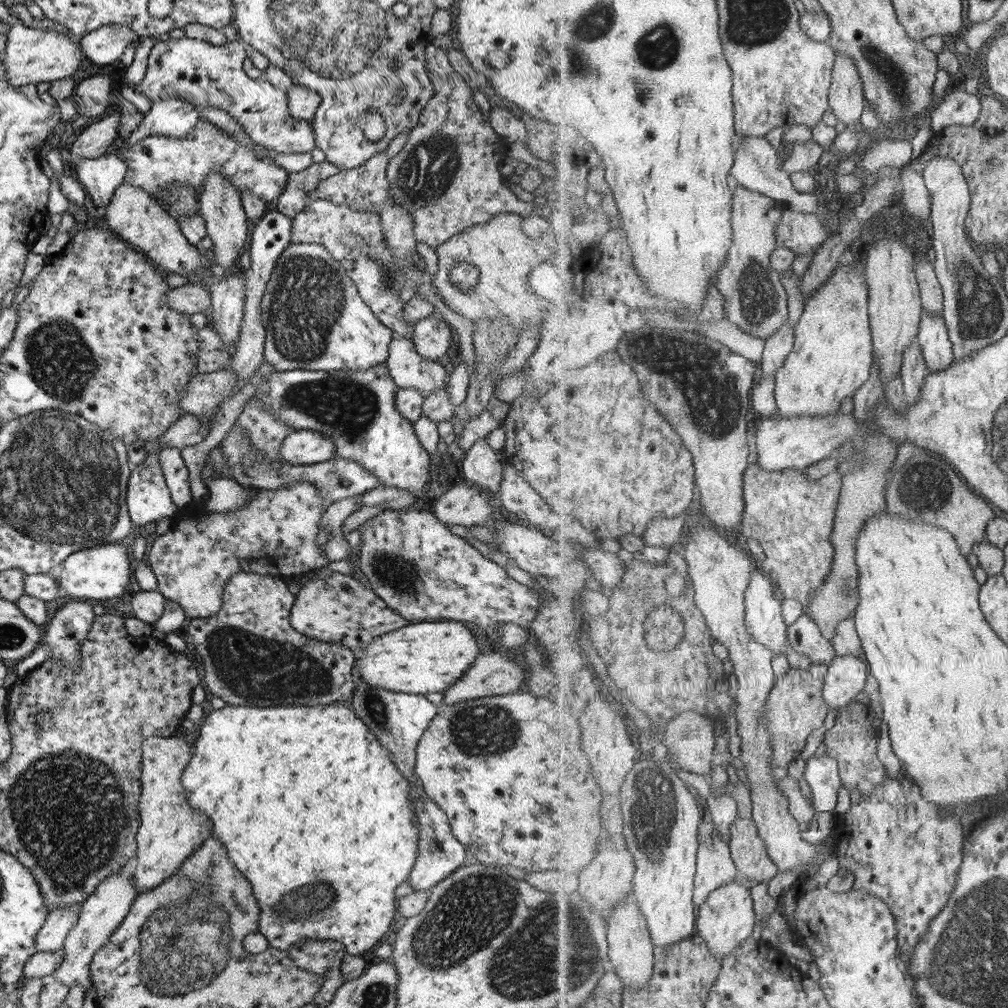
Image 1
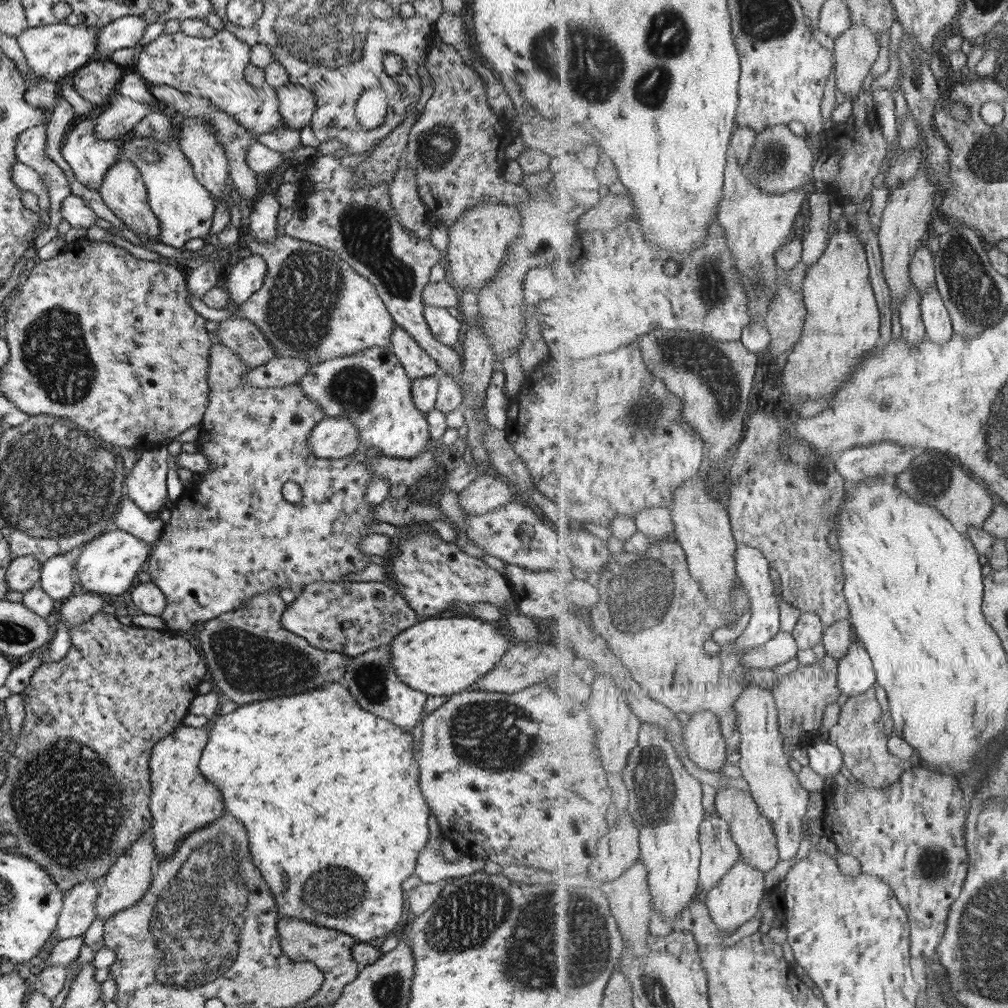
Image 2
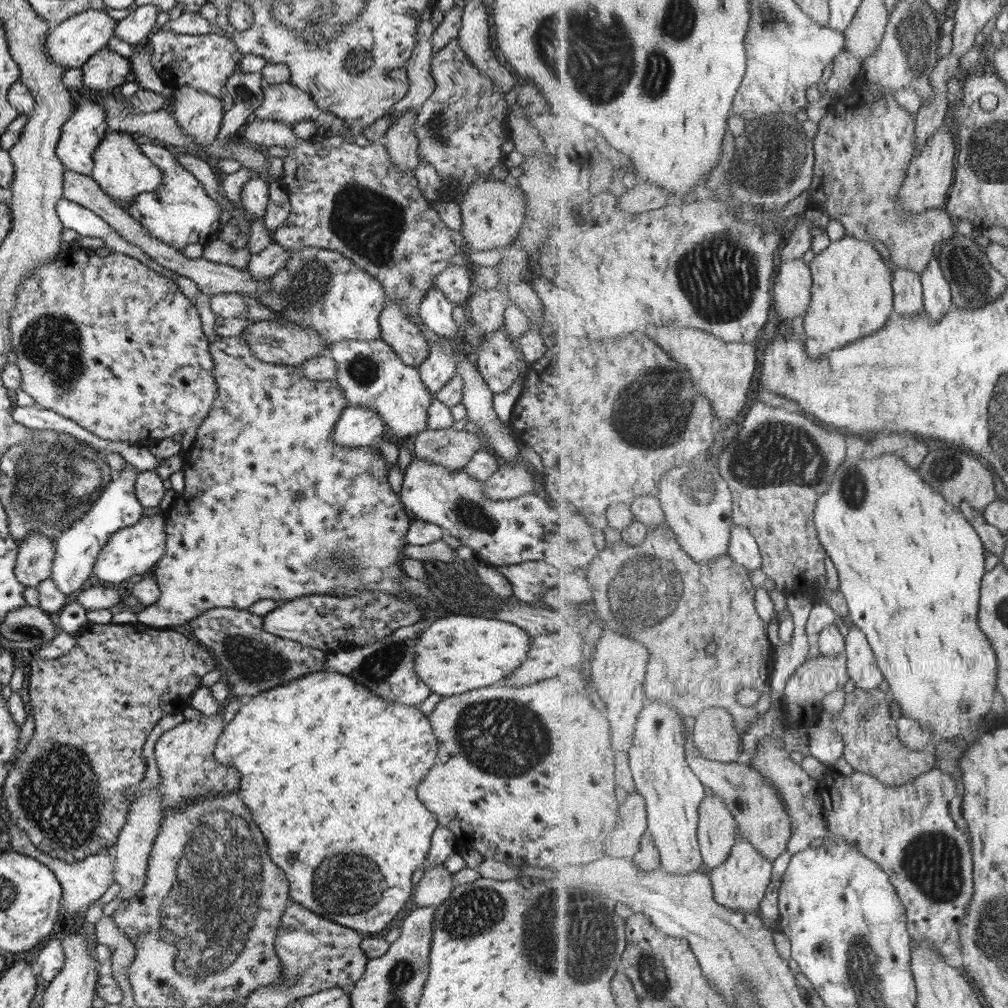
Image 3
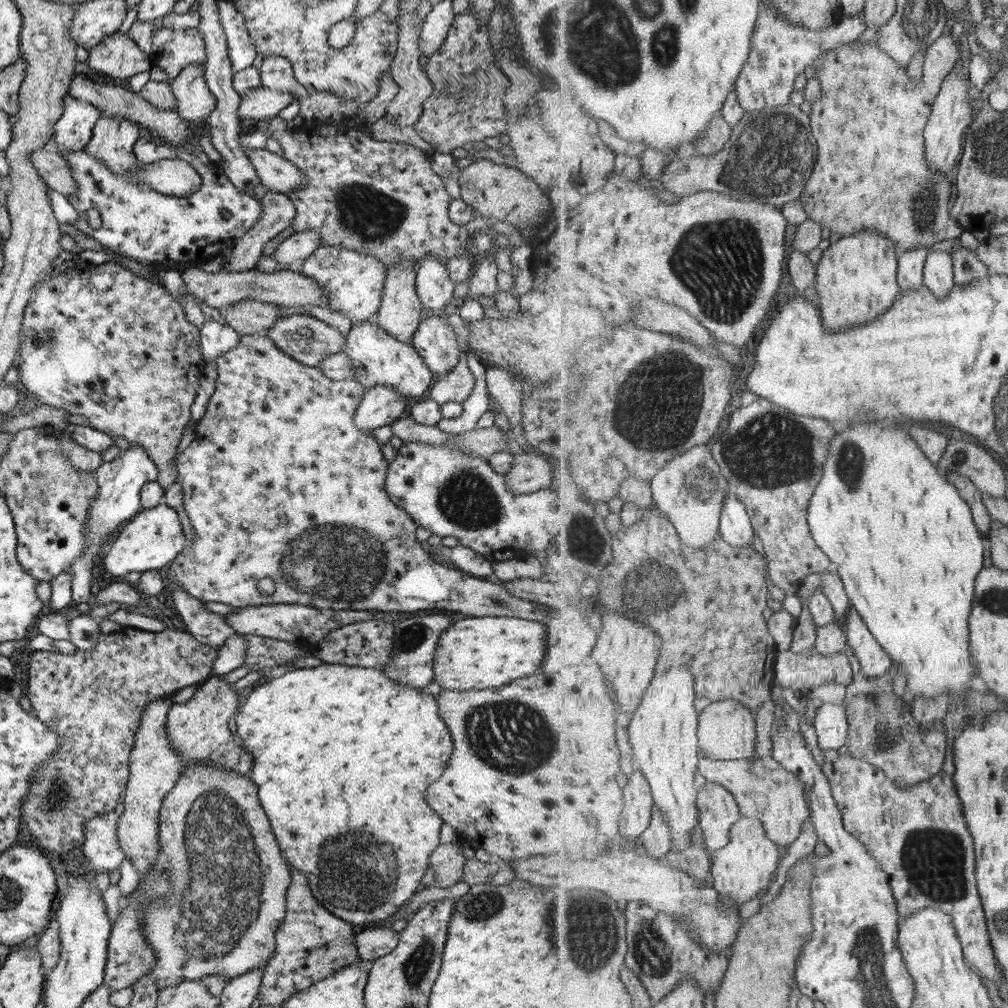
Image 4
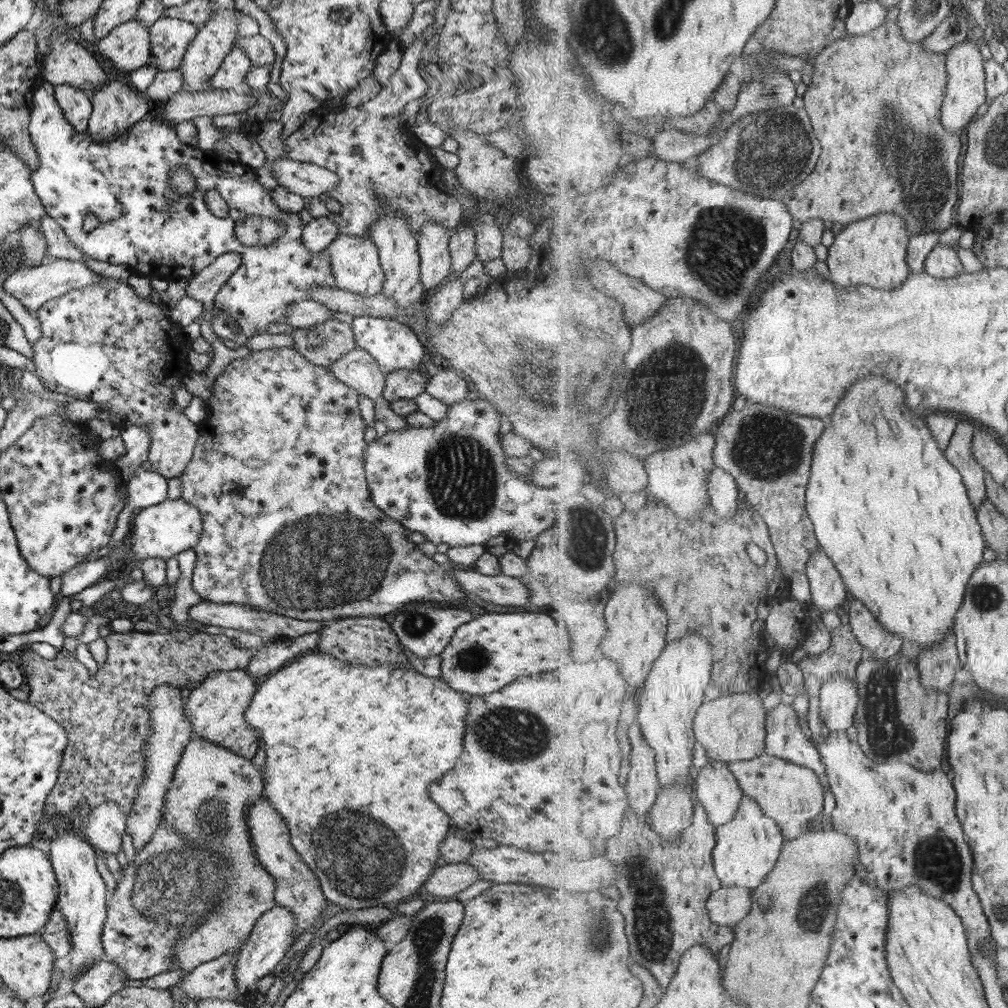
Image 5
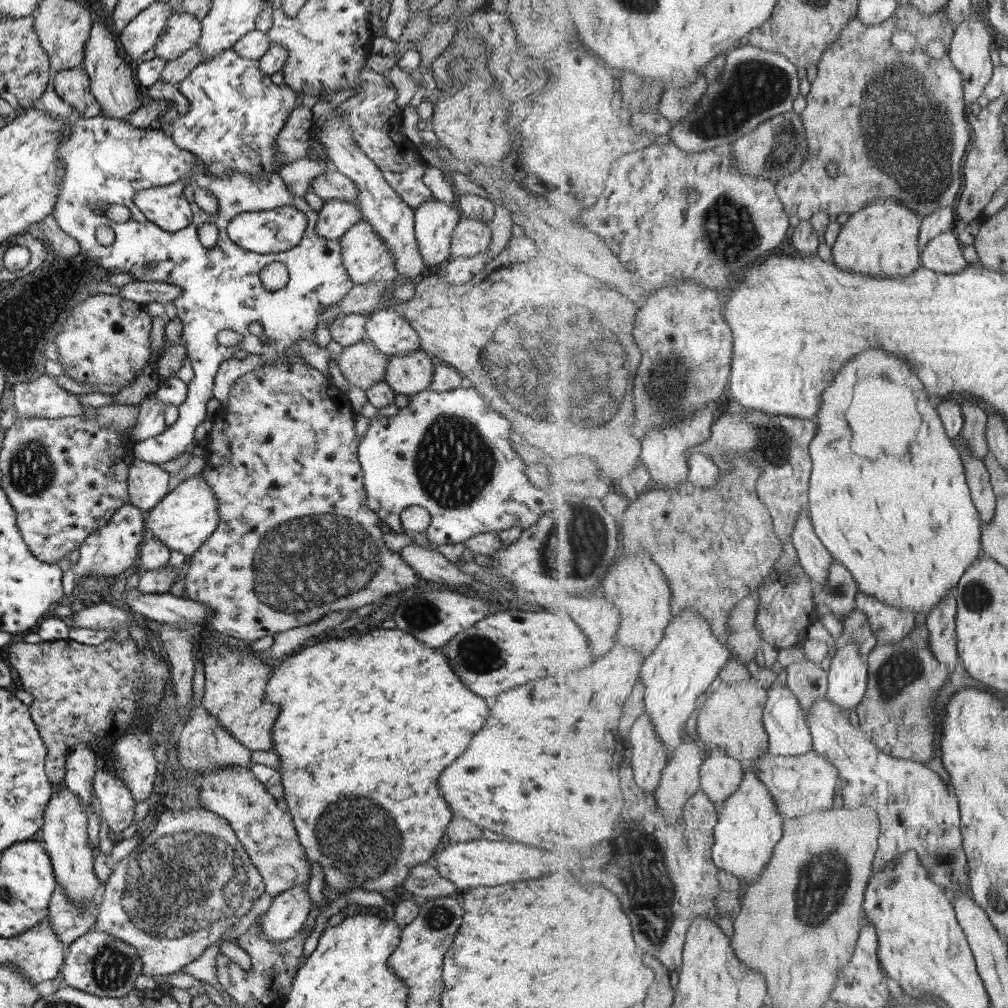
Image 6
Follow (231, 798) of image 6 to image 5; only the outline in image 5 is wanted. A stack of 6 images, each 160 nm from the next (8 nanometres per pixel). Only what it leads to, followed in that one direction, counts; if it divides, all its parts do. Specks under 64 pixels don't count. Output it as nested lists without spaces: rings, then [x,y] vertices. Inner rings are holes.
[[[261,795],[257,800],[253,800],[253,804],[246,808],[244,819],[248,824],[252,853],[260,867],[268,872],[268,875],[275,883],[273,893],[275,904],[286,908],[286,911],[294,916],[294,932],[292,932],[294,937],[293,943],[291,943],[294,944],[299,935],[319,918],[319,914],[323,912],[327,900],[322,895],[317,877],[290,845],[285,821],[273,809],[273,806],[269,806],[265,796]]]

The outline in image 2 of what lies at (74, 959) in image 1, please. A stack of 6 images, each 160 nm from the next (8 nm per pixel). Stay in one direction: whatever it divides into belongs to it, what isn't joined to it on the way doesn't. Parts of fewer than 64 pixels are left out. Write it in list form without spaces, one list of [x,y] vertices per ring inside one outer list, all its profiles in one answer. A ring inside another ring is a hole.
[[[149,831],[140,832],[135,842],[128,850],[120,854],[108,868],[107,874],[99,880],[98,897],[94,904],[94,919],[101,918],[102,922],[124,908],[135,904],[150,883],[151,872],[155,863],[154,844]]]

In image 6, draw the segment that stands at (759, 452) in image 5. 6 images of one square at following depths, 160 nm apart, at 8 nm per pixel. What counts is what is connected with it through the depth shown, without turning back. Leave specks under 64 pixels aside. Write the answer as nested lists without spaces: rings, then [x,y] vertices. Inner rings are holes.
[[[746,409],[739,413],[727,413],[716,420],[712,426],[712,435],[698,450],[707,456],[719,453],[720,455],[731,455],[734,461],[745,461],[761,470],[760,479],[756,484],[759,498],[768,506],[774,520],[776,535],[783,540],[792,542],[792,532],[796,528],[796,520],[800,518],[803,511],[808,510],[810,478],[813,470],[811,462],[810,444],[817,434],[819,425],[816,420],[800,419],[791,416],[777,416],[767,414],[761,410]]]

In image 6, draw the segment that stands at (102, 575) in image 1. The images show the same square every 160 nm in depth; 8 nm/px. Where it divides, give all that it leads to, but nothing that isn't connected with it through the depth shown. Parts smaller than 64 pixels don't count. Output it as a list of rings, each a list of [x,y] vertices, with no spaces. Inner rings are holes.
[[[196,473],[172,488],[153,508],[144,512],[146,535],[159,539],[170,551],[192,555],[215,530],[218,523],[217,501],[210,486]]]

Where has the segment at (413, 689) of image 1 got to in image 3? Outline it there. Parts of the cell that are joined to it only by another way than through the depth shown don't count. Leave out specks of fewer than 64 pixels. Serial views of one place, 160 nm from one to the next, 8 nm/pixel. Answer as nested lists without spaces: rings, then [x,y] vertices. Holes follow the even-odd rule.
[[[447,616],[425,624],[425,630],[418,636],[415,646],[417,654],[413,661],[413,672],[417,680],[421,680],[430,693],[439,697],[447,697],[462,694],[473,690],[473,688],[483,688],[495,682],[503,681],[507,674],[511,674],[521,662],[523,662],[523,652],[527,654],[529,650],[529,636],[523,634],[521,628],[501,622],[501,620],[480,616]]]

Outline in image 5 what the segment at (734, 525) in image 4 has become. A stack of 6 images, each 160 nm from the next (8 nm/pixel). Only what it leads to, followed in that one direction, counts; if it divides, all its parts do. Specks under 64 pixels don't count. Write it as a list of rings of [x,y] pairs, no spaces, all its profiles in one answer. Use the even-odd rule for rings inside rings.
[[[715,467],[708,478],[708,493],[711,504],[717,509],[719,516],[732,519],[738,511],[739,485],[724,468]]]

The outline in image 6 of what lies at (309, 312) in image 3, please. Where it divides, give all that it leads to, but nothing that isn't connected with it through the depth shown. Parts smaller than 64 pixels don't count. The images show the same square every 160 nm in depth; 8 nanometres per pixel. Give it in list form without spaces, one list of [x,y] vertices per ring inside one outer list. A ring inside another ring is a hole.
[[[357,222],[338,239],[341,264],[353,285],[395,281],[398,272],[385,244],[369,224]]]

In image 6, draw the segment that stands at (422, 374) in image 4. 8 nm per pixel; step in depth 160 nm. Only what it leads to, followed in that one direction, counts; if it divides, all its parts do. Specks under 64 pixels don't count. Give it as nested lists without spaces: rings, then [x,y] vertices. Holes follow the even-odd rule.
[[[378,309],[363,325],[363,338],[388,358],[404,355],[420,346],[415,330],[395,309]]]

